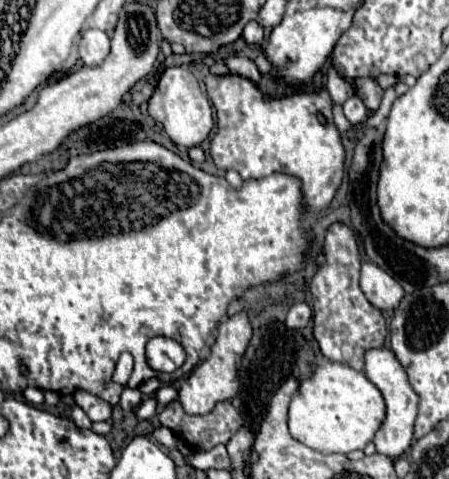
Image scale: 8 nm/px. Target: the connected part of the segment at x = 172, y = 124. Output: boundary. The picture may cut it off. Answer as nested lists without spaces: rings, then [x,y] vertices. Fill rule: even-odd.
[[[172,66],[162,72],[158,86],[156,86],[152,98],[148,100],[148,110],[154,120],[162,122],[166,134],[178,146],[186,146],[186,148],[200,146],[208,138],[210,130],[214,128],[212,106],[210,106],[208,98],[204,96],[204,92],[200,90],[198,80],[186,66]]]

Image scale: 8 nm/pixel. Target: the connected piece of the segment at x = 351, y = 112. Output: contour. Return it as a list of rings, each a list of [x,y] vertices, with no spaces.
[[[354,94],[344,102],[344,114],[350,120],[350,124],[360,124],[366,120],[366,106],[364,102]]]

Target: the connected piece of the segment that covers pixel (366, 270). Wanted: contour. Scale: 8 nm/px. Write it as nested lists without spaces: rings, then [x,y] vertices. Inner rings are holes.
[[[368,260],[362,262],[360,288],[368,302],[378,310],[394,310],[404,296],[402,286],[390,274]]]

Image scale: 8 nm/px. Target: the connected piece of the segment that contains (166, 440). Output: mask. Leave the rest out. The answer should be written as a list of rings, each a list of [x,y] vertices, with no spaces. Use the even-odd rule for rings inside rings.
[[[158,426],[158,428],[152,432],[152,436],[156,438],[158,444],[162,444],[162,446],[166,446],[166,448],[170,448],[170,450],[174,450],[174,448],[178,446],[178,438],[174,436],[174,432],[170,432],[170,430],[164,428],[164,426]]]

